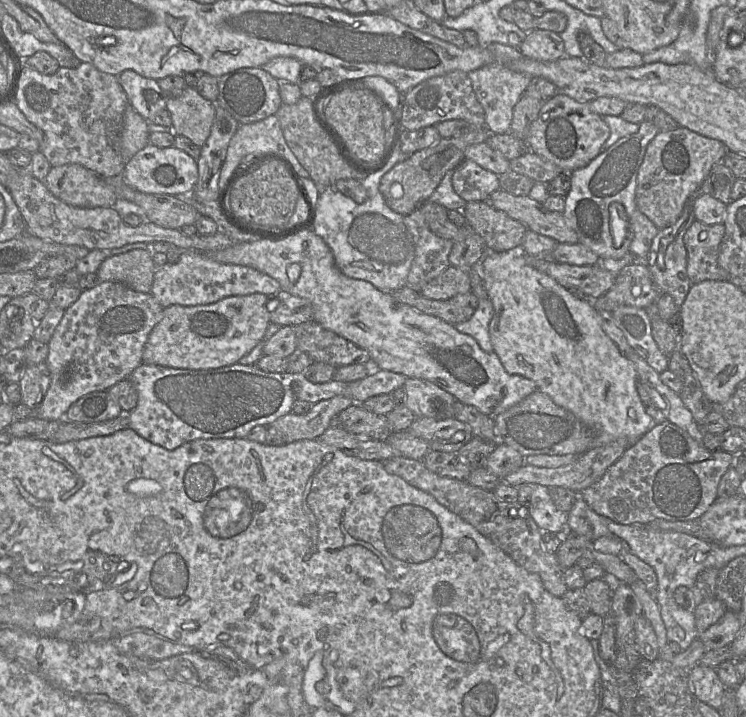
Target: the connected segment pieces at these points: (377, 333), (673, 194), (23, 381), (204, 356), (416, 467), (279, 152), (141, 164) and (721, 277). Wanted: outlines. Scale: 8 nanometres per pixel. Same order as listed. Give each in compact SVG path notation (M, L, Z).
M313 229L303 230L277 241L257 239L253 242L234 243L222 250L202 253L220 263L257 269L276 279L282 291L308 299L314 310L313 321L366 349L371 356L371 365L374 369L389 370L408 378L431 382L452 394L455 399L476 407L492 418L518 404L538 389L533 380L509 374L494 351L485 352L473 337L459 332L448 322L398 301L390 293L379 290L368 281L343 274L335 264L332 250Z
M685 127L658 132L649 142L637 174L638 209L661 230L680 217L687 199L702 185L712 167L722 162L728 150L717 139L702 136Z
M47 362L27 365L19 381L21 401L31 408L38 408L50 384L50 371Z
M262 293L229 296L215 303L164 308L162 318L151 331L142 355L142 363L183 369L213 369L239 363L263 338L270 322L270 297Z
M394 456L382 461L385 470L399 476L410 485L431 494L440 504L460 516L492 541L519 566L537 574L544 588L553 596L562 598L568 590L564 572L555 553L547 552L542 545L542 531L531 517L528 508L518 502L499 500L493 491L472 486L466 480L440 476L426 468L421 460Z
M276 114L267 118L249 123L240 124L236 133L229 142L227 154L219 177L220 201L225 197L232 181L243 171L254 167L259 162L268 158L279 158L287 161L301 178L310 178L309 173L300 164L289 146L287 145Z
M149 143L126 163L120 176L139 192L175 196L193 191L198 181L198 166L197 161L183 150L176 147L159 148Z
M695 220L683 241L687 250L687 275L692 284L705 280L728 281L728 274L718 264L724 223L706 225Z

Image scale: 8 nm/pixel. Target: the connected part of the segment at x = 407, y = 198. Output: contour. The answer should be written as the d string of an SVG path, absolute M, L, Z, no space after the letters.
M486 126L476 127L460 137L441 138L434 145L409 155L391 168L380 181L379 190L386 204L402 216L410 214L419 205L427 202L444 175L454 170L465 159L464 153L469 146L486 142L490 135Z

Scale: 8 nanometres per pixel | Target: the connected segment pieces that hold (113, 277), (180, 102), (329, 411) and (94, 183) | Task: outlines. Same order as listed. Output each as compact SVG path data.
M142 249L107 257L97 275L100 282L116 281L143 293L150 293L156 266L152 255Z
M187 86L177 96L169 96L166 109L172 118L172 131L202 147L210 135L215 103L202 97L196 87Z
M334 396L313 404L310 411L306 414L298 415L290 412L277 418L271 425L286 438L286 443L304 439L318 439L327 428L334 424L338 414L353 403L355 402L349 397Z
M80 164L51 167L44 180L48 190L75 207L113 207L118 199L104 179Z

